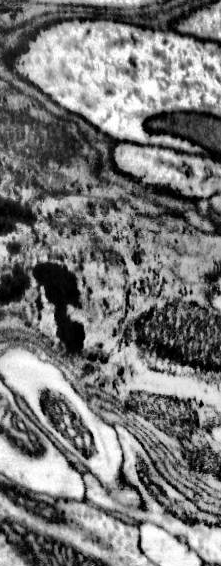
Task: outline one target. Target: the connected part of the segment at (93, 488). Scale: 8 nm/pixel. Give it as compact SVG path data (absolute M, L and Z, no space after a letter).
M84 472L82 476L84 476L84 482L86 482L86 502L92 502L94 506L98 506L98 508L102 508L102 510L108 510L108 512L128 514L126 510L120 508L118 502L114 502L114 500L106 494L106 490L98 484L98 480L96 480L92 474Z

